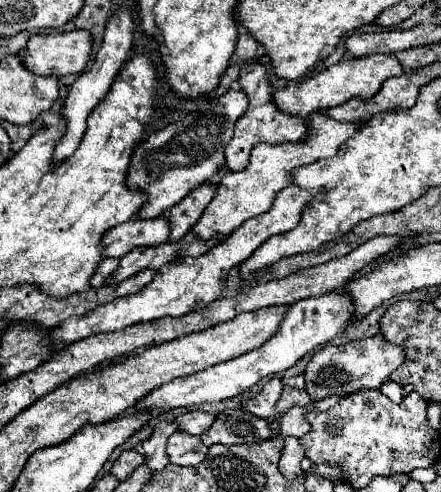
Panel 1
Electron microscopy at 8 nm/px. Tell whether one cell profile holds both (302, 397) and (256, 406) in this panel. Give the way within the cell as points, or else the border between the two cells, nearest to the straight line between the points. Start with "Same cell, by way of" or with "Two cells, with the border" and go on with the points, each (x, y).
Two cells, with the border (277, 417), (276, 405), (279, 401), (279, 398), (281, 397), (281, 392), (283, 391), (284, 385)

